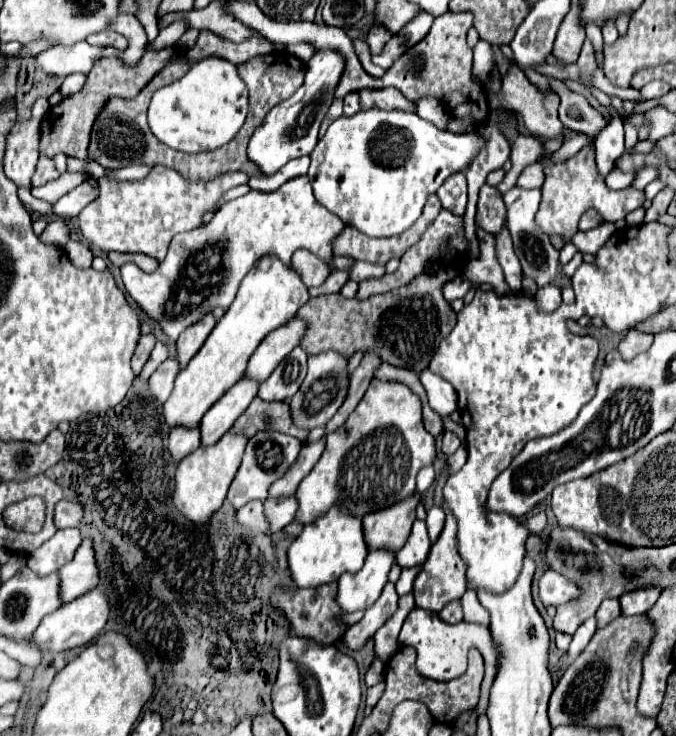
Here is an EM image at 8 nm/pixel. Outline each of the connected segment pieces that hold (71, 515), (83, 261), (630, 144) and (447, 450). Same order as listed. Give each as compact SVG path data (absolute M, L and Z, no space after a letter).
M60 501L54 511L54 523L58 529L68 529L68 527L80 527L84 517L84 507L80 503L72 501Z
M68 241L68 245L66 245L66 253L68 253L70 261L72 261L76 267L80 267L80 269L88 269L88 267L92 265L94 255L92 255L92 251L88 249L88 245L84 245L84 243Z
M624 122L624 131L626 131L626 153L634 153L634 145L638 141L636 129L628 122Z
M444 431L444 437L442 437L442 453L444 455L452 455L458 447L460 447L460 439L454 435L454 433L450 433L450 431Z

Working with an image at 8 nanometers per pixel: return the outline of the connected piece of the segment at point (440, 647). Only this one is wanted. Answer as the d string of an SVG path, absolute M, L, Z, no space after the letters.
M414 609L402 625L400 645L412 645L418 651L418 661L416 661L418 671L424 677L430 677L430 679L437 681L449 681L464 674L468 665L468 647L474 645L486 661L486 681L483 681L481 685L476 714L480 716L486 712L489 704L490 687L492 687L492 681L494 681L496 669L498 669L498 653L496 653L496 645L492 641L488 627L476 625L476 623L466 623L466 621L456 623L456 625L448 625L448 623L440 621L440 617L432 611Z

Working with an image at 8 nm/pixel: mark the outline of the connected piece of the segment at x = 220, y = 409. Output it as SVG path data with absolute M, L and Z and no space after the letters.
M244 377L236 385L232 385L232 389L228 389L228 393L216 405L212 405L212 409L200 421L204 447L220 441L220 437L252 403L252 399L258 393L258 387L260 387L258 381L248 381L248 377Z

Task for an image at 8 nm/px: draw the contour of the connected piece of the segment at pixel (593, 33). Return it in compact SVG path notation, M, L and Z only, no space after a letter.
M586 25L586 37L594 43L594 49L596 49L596 59L598 59L598 65L602 67L602 33L600 33L600 27L598 25Z

